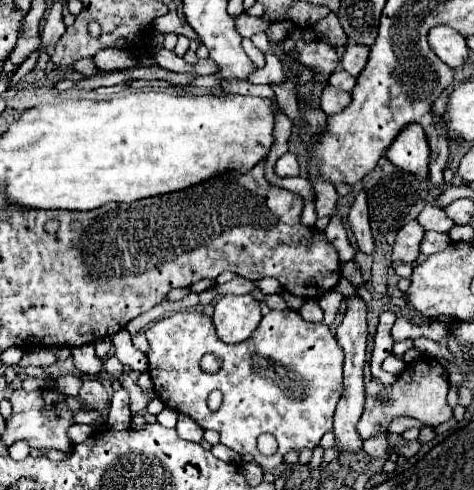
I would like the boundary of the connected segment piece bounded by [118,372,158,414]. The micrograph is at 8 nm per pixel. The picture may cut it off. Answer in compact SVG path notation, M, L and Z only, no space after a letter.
M124 372L118 380L122 382L122 386L124 386L124 388L128 390L128 394L130 394L130 412L132 412L132 414L136 414L136 412L140 412L140 410L146 410L146 406L150 404L150 400L158 398L154 392L142 392L140 386L138 386L126 372Z

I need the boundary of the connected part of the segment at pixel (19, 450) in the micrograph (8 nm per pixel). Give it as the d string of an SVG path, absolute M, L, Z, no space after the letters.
M14 442L12 448L8 448L8 454L14 458L14 460L24 460L30 452L30 446L26 442Z

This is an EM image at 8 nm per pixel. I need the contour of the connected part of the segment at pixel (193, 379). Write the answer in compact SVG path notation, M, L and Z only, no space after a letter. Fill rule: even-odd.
M290 308L270 310L246 342L224 344L216 338L210 316L200 312L178 312L152 324L144 334L150 342L150 376L154 380L154 392L160 396L160 400L168 408L188 414L202 428L212 428L220 432L220 442L224 446L238 454L250 454L262 466L262 470L272 470L282 464L284 454L288 454L290 450L314 450L320 438L332 430L332 416L344 388L344 352L324 322L306 322ZM206 352L222 360L220 372L206 374L200 370L200 358ZM212 390L222 392L222 406L216 412L210 412L206 404L206 398ZM264 432L272 434L278 440L278 452L274 456L264 456L256 448L256 438Z

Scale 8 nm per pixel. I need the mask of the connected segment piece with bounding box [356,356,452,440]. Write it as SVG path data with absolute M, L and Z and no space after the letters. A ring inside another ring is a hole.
M418 356L416 360L412 360L406 370L396 376L396 382L392 386L384 386L378 380L370 380L364 384L366 390L366 404L364 404L364 412L362 418L356 426L356 432L362 440L376 436L380 430L388 430L388 424L396 418L396 416L408 416L408 418L416 418L422 420L428 426L438 426L444 424L452 418L452 408L446 404L446 390L448 390L448 372L446 368L440 364L438 358L430 358L430 356ZM384 388L394 390L394 398L388 398L386 404L378 404L376 396L378 392L382 392Z

